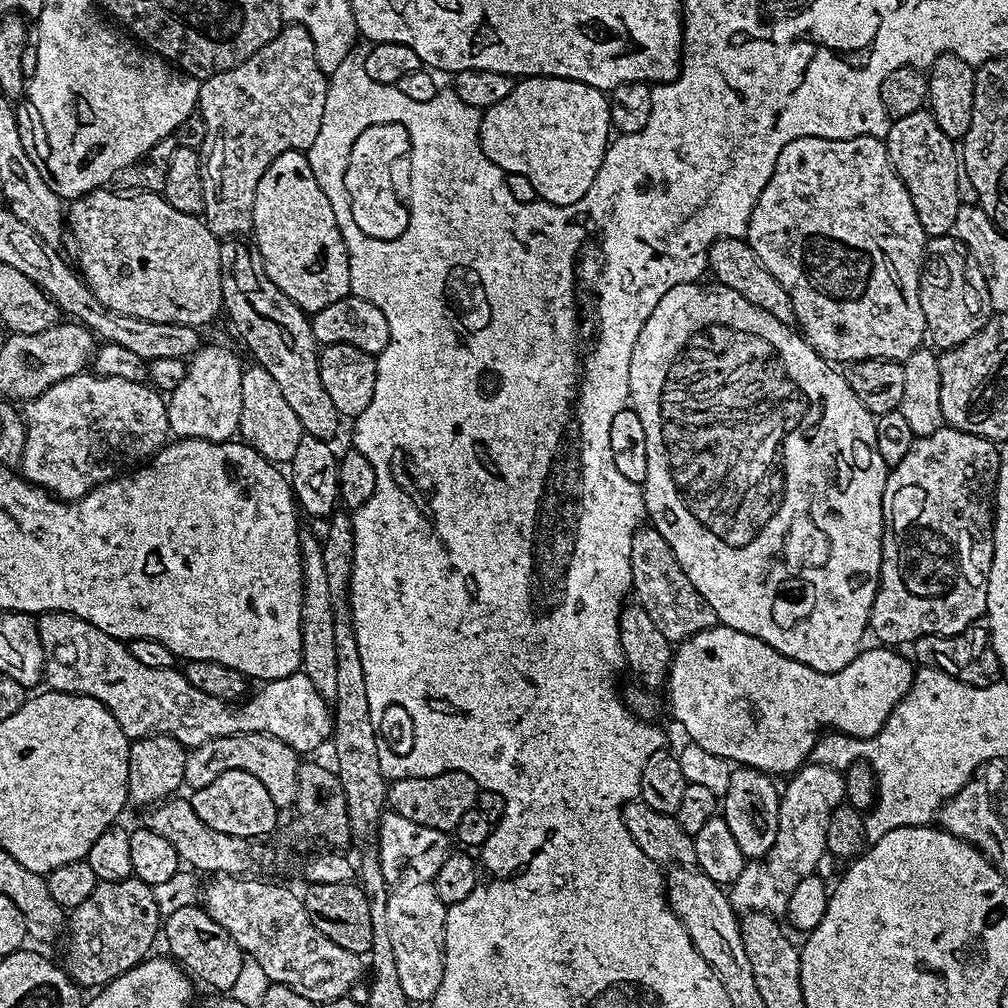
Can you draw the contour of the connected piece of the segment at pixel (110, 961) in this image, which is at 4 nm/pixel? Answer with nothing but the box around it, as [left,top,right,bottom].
[62,878,162,989]

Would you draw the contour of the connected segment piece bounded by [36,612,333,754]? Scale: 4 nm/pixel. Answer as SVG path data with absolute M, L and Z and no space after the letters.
M41 612L39 613L36 625L38 626L38 638L42 638L42 650L44 651L44 680L47 687L53 692L65 692L66 694L78 694L79 696L89 696L98 702L102 702L102 706L106 706L110 710L110 714L114 714L114 718L118 722L118 726L122 726L122 734L126 734L129 741L141 740L147 736L169 736L183 744L185 748L191 750L197 748L202 742L210 742L214 738L226 738L227 736L237 736L238 734L262 734L263 736L273 736L278 738L278 742L286 742L286 746L290 746L298 754L304 752L312 752L315 748L320 748L329 743L332 738L332 716L333 711L330 709L329 701L326 701L318 694L318 690L314 687L314 682L310 682L310 678L306 678L303 670L290 674L286 678L278 678L277 680L269 680L261 683L260 688L251 693L243 702L229 702L222 698L210 698L210 694L202 694L202 690L198 690L194 686L190 686L190 682L184 677L183 671L179 667L173 666L166 670L154 670L150 666L142 666L142 662L134 659L134 654L130 654L127 643L123 640L116 640L110 634L102 634L102 630L98 630L98 626L94 626L90 622L86 622L82 618L78 618L69 612Z

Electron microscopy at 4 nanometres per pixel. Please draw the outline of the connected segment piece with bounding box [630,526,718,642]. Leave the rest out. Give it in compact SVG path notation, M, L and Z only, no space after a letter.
M641 526L630 542L630 570L632 571L632 592L635 603L641 604L650 614L650 622L666 634L673 642L683 642L700 632L717 627L714 606L694 590L694 582L686 578L686 570L674 558L674 550L670 550L670 542L658 534L651 526Z

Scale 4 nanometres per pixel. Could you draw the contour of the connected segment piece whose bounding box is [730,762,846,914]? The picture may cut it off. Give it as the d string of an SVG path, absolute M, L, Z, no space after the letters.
M811 762L791 773L787 781L789 784L780 792L774 846L770 846L764 857L749 859L742 874L738 874L738 882L730 886L730 899L737 913L787 913L790 894L794 894L798 882L813 875L820 859L825 859L828 850L826 826L830 823L836 807L846 800L844 775L843 771Z

